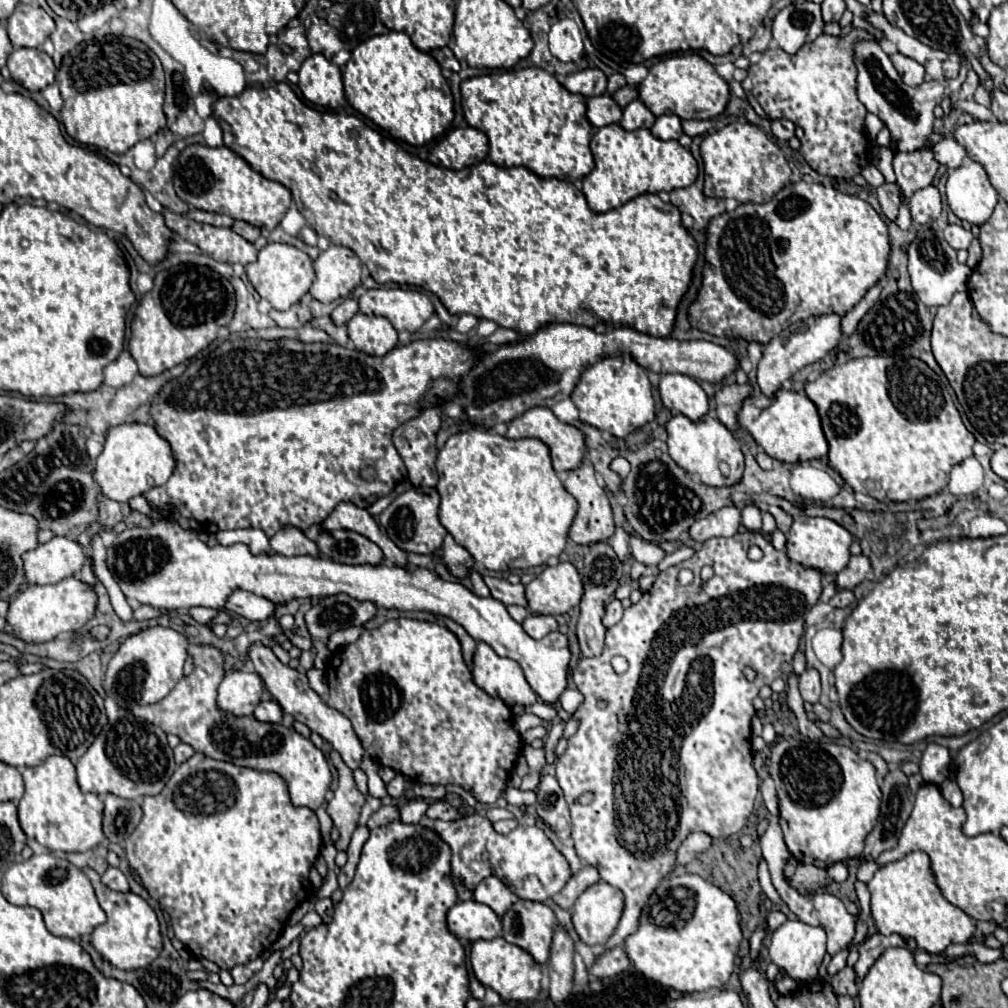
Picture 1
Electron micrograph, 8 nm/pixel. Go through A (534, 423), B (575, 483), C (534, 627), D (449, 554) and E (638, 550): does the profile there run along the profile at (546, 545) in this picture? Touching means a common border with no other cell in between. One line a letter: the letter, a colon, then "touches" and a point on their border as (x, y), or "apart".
A: touches (542, 442)
B: touches (577, 506)
C: apart
D: touches (463, 547)
E: apart

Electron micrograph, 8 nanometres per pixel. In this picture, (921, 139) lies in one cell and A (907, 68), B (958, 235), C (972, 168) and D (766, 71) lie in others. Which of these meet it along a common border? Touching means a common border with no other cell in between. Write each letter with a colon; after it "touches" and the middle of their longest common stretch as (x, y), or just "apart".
A: touches (900, 75)
B: apart
C: apart
D: touches (857, 73)

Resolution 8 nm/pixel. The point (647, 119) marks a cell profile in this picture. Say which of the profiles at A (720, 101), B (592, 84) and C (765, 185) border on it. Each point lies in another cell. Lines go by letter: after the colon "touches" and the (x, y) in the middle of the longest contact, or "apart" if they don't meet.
A: touches (647, 107)
B: apart
C: apart

